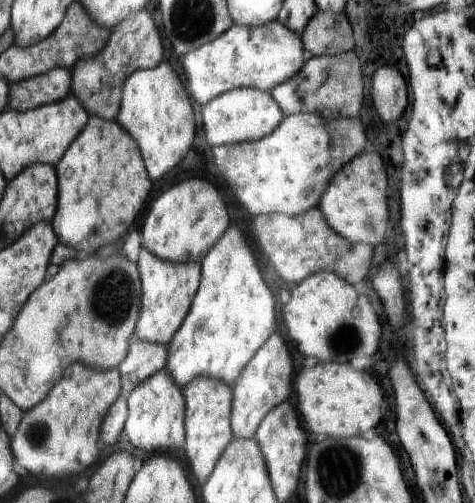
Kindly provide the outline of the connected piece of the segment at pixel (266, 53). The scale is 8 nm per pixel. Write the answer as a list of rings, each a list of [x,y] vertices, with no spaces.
[[[278,20],[260,27],[232,25],[214,41],[209,41],[183,59],[192,99],[204,107],[220,93],[236,88],[256,88],[270,91],[275,85],[290,79],[304,65],[301,36],[291,32]]]

